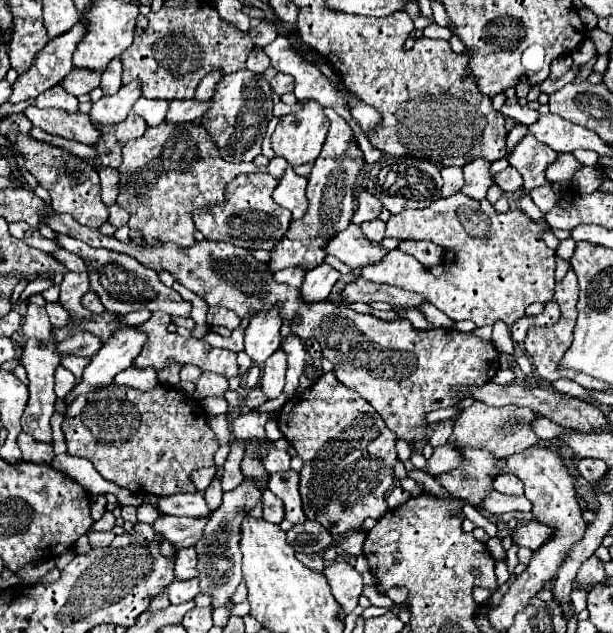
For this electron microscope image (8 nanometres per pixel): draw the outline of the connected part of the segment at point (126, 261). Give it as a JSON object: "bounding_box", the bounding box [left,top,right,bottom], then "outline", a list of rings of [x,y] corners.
{"bounding_box":[57,236,191,318],"outline":[[[57,236],[57,240],[61,242],[61,246],[77,256],[81,256],[87,264],[89,270],[89,284],[91,284],[91,292],[97,294],[97,298],[101,300],[101,304],[105,306],[107,312],[117,312],[117,314],[129,314],[135,310],[161,310],[167,312],[169,316],[183,316],[189,318],[189,310],[191,304],[185,302],[173,288],[167,288],[157,272],[145,268],[143,264],[139,264],[137,260],[133,260],[131,256],[119,254],[119,252],[109,252],[103,248],[89,248],[89,244],[81,242],[81,240],[73,240],[67,236]]]}

